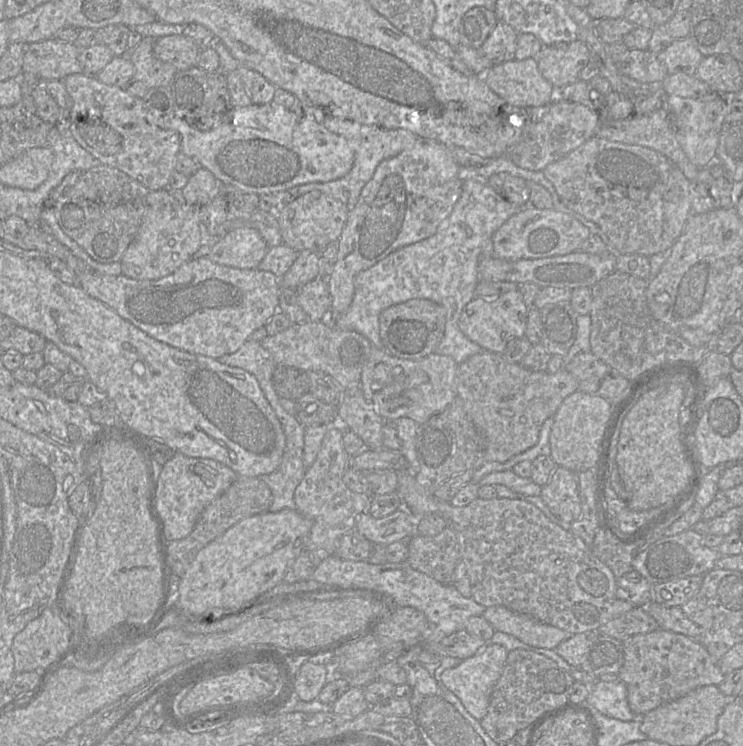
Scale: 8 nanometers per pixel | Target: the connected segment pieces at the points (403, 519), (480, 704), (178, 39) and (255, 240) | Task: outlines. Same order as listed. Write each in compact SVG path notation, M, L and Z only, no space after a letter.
M403 506L383 518L374 518L369 513L362 512L357 516L356 530L371 543L389 544L397 541L407 541L416 534L416 519L406 506Z
M487 642L475 655L441 674L442 683L461 700L466 710L478 721L487 713L494 686L502 674L507 655L508 651L502 645Z
M182 33L162 36L154 43L156 57L174 65L177 70L186 70L196 65L200 52L195 41Z
M237 227L229 230L211 246L207 257L217 264L254 269L263 260L269 247L260 233L252 227Z

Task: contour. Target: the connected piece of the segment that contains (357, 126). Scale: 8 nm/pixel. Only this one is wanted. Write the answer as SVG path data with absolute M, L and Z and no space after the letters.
M325 116L322 125L330 132L343 136L354 153L354 162L351 170L344 177L323 183L308 183L296 186L289 190L293 199L300 197L312 190L318 190L341 201L348 210L351 210L357 203L361 190L372 178L377 166L381 161L394 157L406 149L412 148L418 140L418 136L407 129L384 129L375 125L361 124L356 121L342 119L332 116Z

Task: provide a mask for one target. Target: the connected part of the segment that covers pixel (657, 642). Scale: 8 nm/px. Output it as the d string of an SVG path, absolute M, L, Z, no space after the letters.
M659 627L649 633L629 636L622 642L624 664L618 676L626 684L629 707L638 717L698 687L718 686L725 679L719 663L702 643L684 634Z

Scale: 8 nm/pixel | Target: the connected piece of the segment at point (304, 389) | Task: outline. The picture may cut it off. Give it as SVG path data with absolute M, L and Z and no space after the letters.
M276 365L273 371L273 387L279 398L297 401L310 392L310 381L302 370Z

